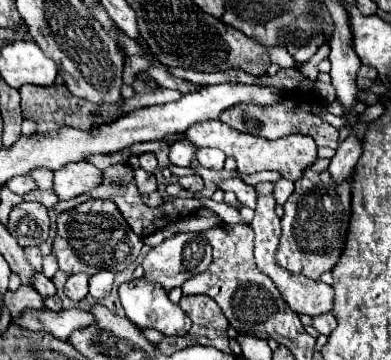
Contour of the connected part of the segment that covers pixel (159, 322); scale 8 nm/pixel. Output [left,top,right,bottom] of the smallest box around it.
[120,278,190,336]

